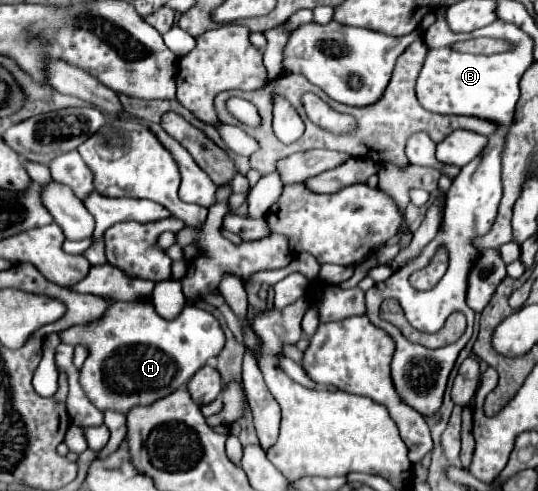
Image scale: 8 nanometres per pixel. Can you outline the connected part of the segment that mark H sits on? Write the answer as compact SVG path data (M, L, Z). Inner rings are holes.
M151 300L113 304L103 318L61 332L61 340L71 346L89 346L91 354L81 368L81 386L101 412L117 410L123 414L137 404L155 402L183 388L225 346L225 334L209 312L185 306L175 320L165 320L155 312Z

